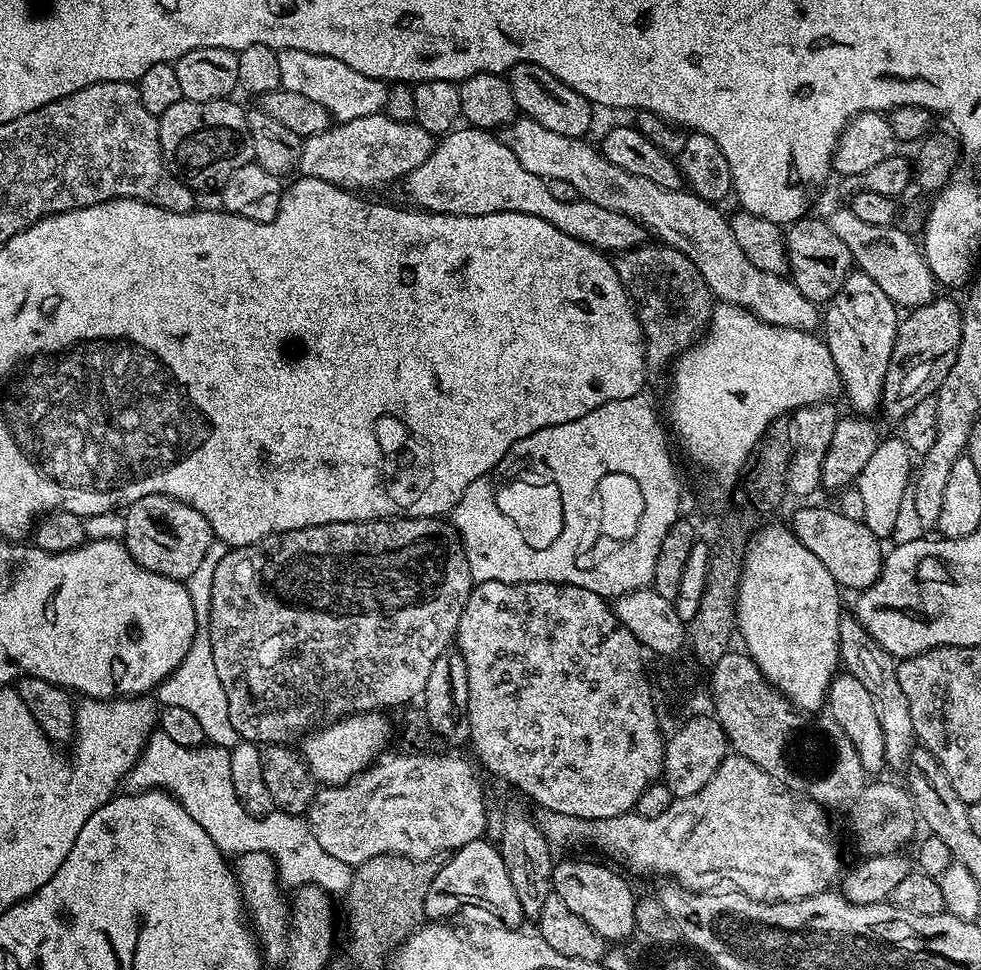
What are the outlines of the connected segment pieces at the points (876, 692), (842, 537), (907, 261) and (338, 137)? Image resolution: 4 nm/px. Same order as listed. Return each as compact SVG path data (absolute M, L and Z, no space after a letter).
M852 614L841 615L838 622L838 646L843 671L858 678L858 682L870 690L870 698L874 698L874 710L878 710L878 722L882 722L882 738L886 738L885 765L889 769L903 769L911 761L916 735L910 722L910 705L906 703L906 694L902 694L902 686L898 686L897 657L878 646L878 642L874 642L874 638Z
M800 508L790 519L790 527L798 542L806 546L806 550L826 566L826 570L830 570L841 589L863 590L880 576L885 553L881 541L864 525L863 519L843 516L832 508Z
M848 206L834 209L826 216L826 222L830 230L834 230L834 234L846 242L846 250L850 250L853 265L874 278L874 282L878 282L878 287L886 293L886 298L893 300L901 309L922 307L937 295L938 283L928 269L921 245L917 241L915 244L900 226L870 226L870 222L862 222L862 218L858 218L858 214L854 214Z
M383 112L366 114L366 118L354 118L337 123L322 134L303 137L300 146L299 171L310 178L318 178L322 182L330 182L335 188L364 190L375 184L388 184L391 180L406 178L415 168L422 166L426 158L436 149L437 137L431 136L420 124L407 120L395 120L385 116Z

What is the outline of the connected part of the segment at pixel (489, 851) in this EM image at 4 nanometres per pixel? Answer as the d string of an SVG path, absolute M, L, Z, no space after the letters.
M483 838L466 842L466 846L455 849L441 863L438 874L430 886L430 897L438 898L438 896L453 896L456 900L473 900L471 902L473 905L491 912L505 928L519 929L523 925L520 923L525 923L526 920L522 905L514 894L513 883L510 882L510 876L506 872L506 864L503 862L499 847Z

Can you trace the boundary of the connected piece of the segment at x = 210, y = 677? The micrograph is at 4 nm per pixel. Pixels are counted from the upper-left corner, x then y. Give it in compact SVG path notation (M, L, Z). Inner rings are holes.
M213 539L205 557L194 570L190 578L185 581L190 600L194 605L194 614L197 618L197 633L190 650L183 662L159 685L156 689L158 704L163 706L178 706L191 712L198 719L203 728L205 739L215 747L231 749L240 739L234 726L230 723L229 707L227 705L226 690L218 679L218 670L214 665L214 654L210 647L207 618L210 612L210 595L213 589L214 573L218 564L225 557L228 546L220 540Z

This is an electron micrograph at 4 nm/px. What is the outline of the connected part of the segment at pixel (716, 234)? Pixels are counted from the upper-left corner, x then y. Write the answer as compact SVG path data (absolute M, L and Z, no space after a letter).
M518 118L513 124L507 124L499 133L500 141L508 147L530 170L530 174L543 176L545 180L565 180L574 186L577 197L594 202L606 210L626 214L631 220L643 224L657 241L678 250L694 262L702 274L717 301L725 304L737 304L747 312L753 312L760 320L783 328L797 328L803 332L819 329L822 324L822 312L812 300L807 300L795 288L791 279L774 272L763 272L742 254L742 246L732 233L732 225L727 215L719 212L715 203L698 198L687 190L663 188L648 178L638 178L614 166L601 154L599 147L592 148L584 138L554 134L538 122L527 118Z

